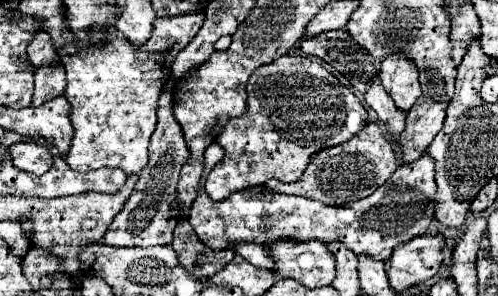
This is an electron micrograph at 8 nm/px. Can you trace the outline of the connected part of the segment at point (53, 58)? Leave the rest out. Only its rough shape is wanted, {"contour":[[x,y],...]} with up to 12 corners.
{"contour":[[47,32],[35,34],[27,54],[33,66],[55,66],[59,54]]}

